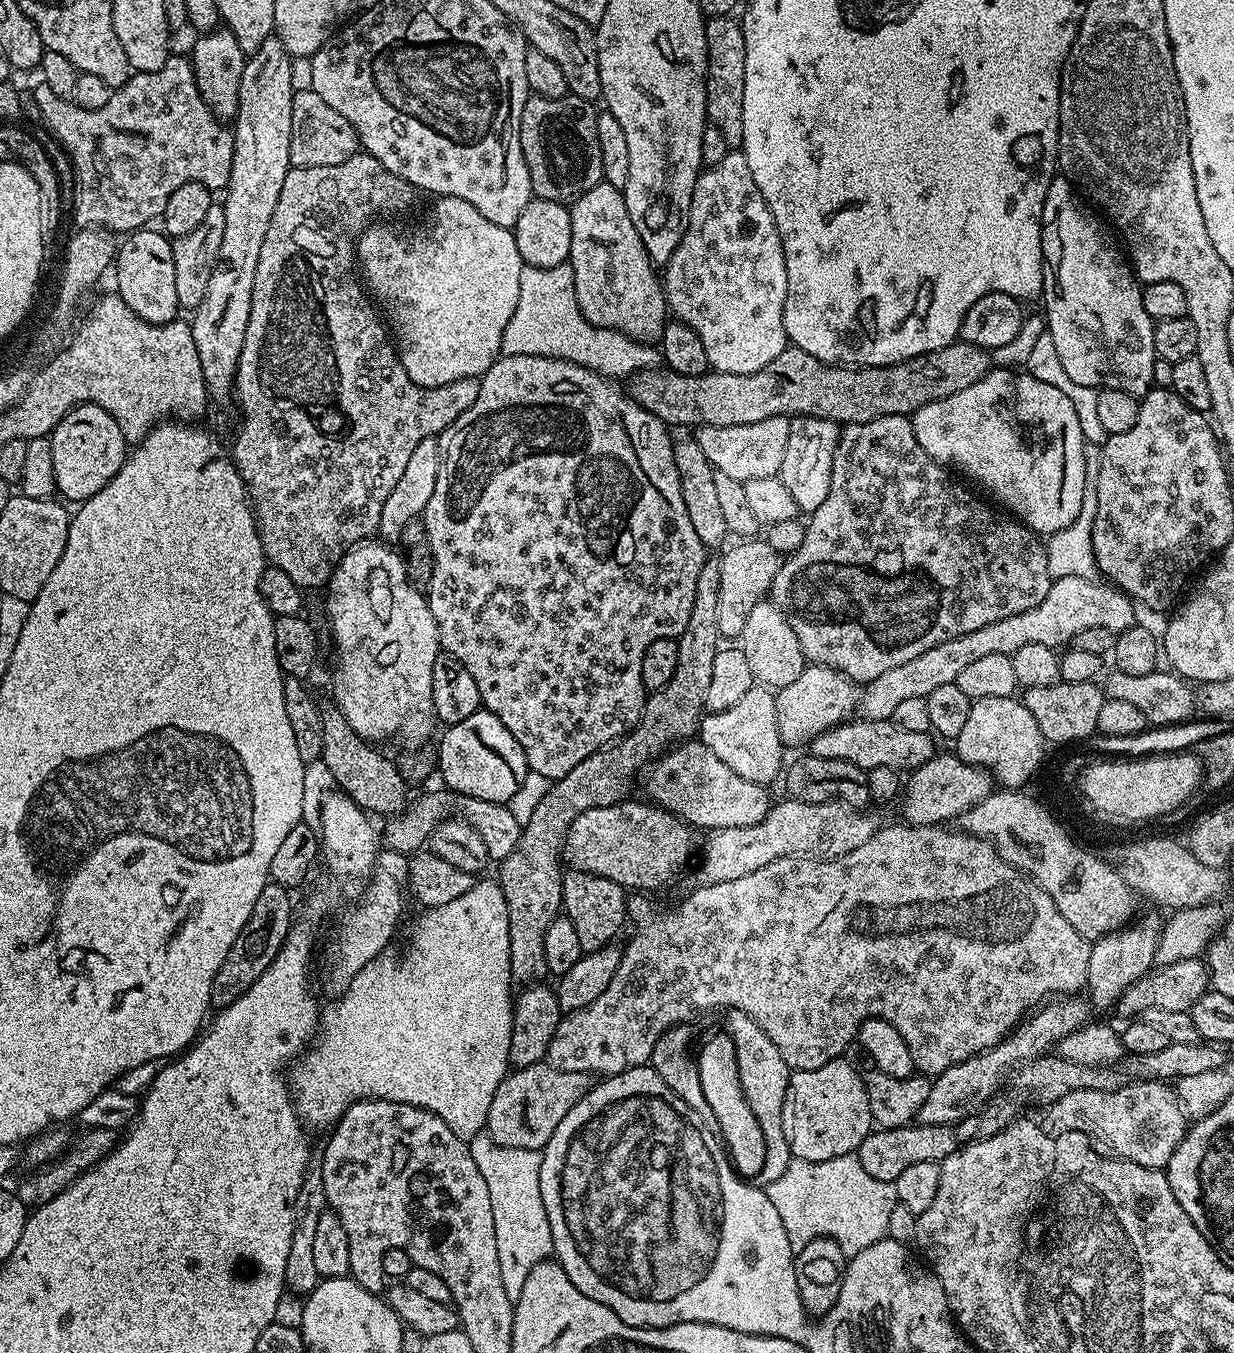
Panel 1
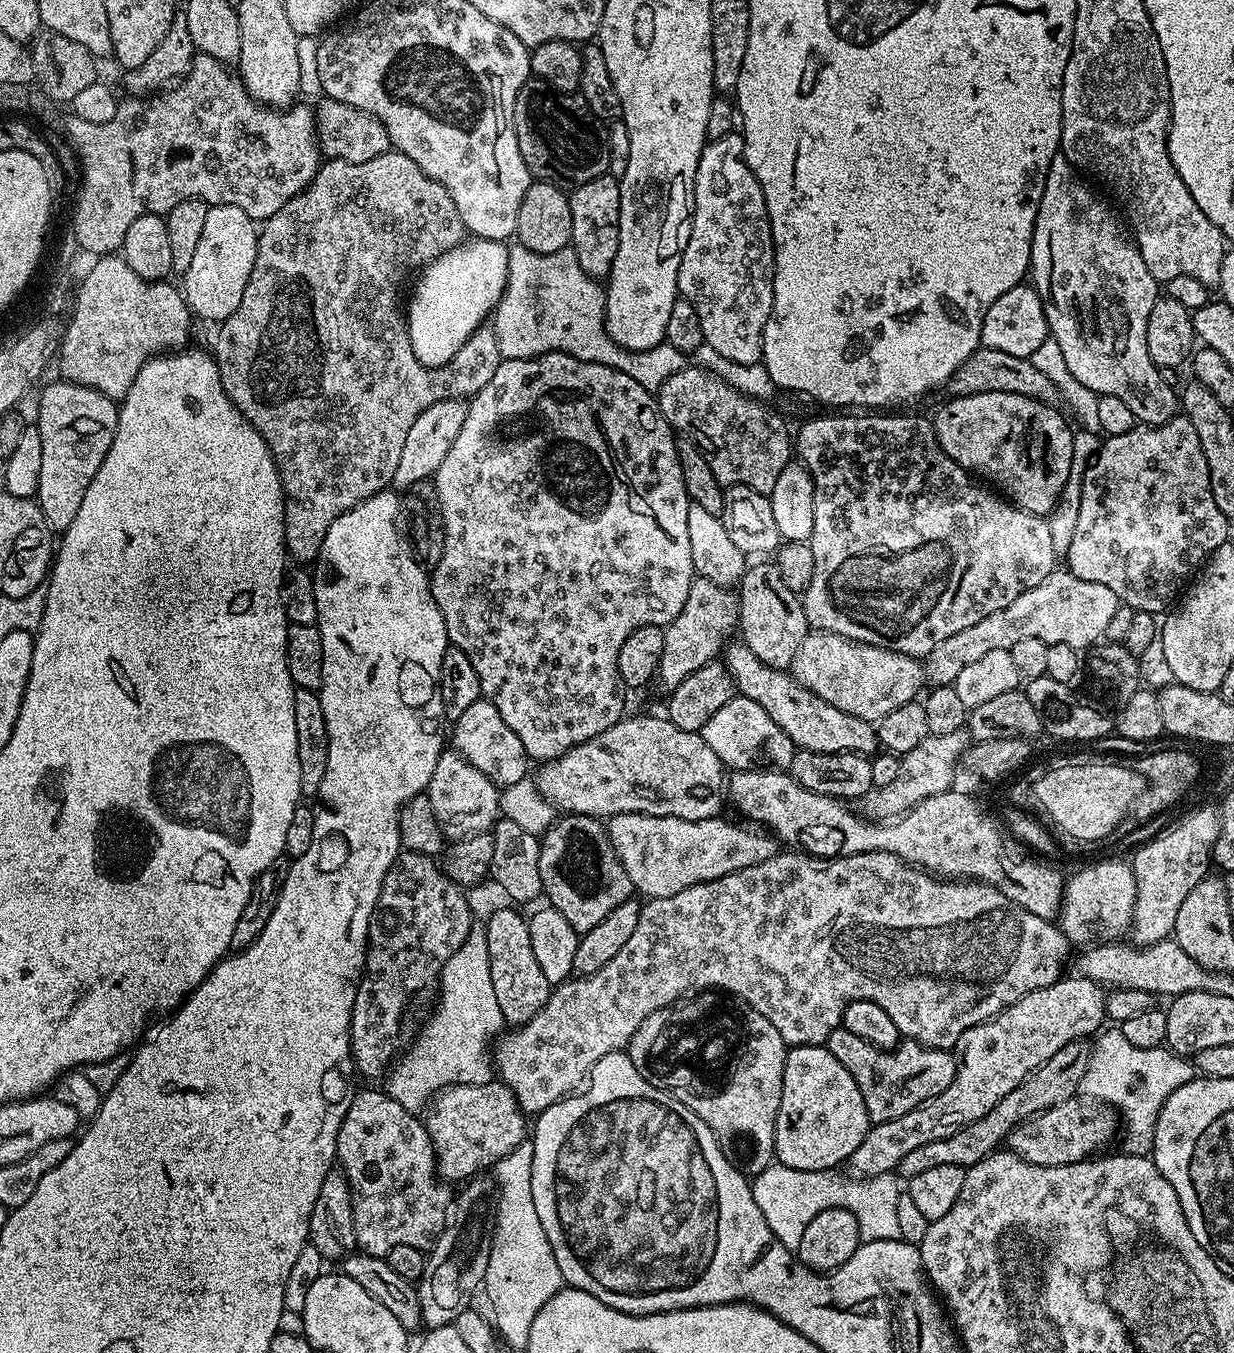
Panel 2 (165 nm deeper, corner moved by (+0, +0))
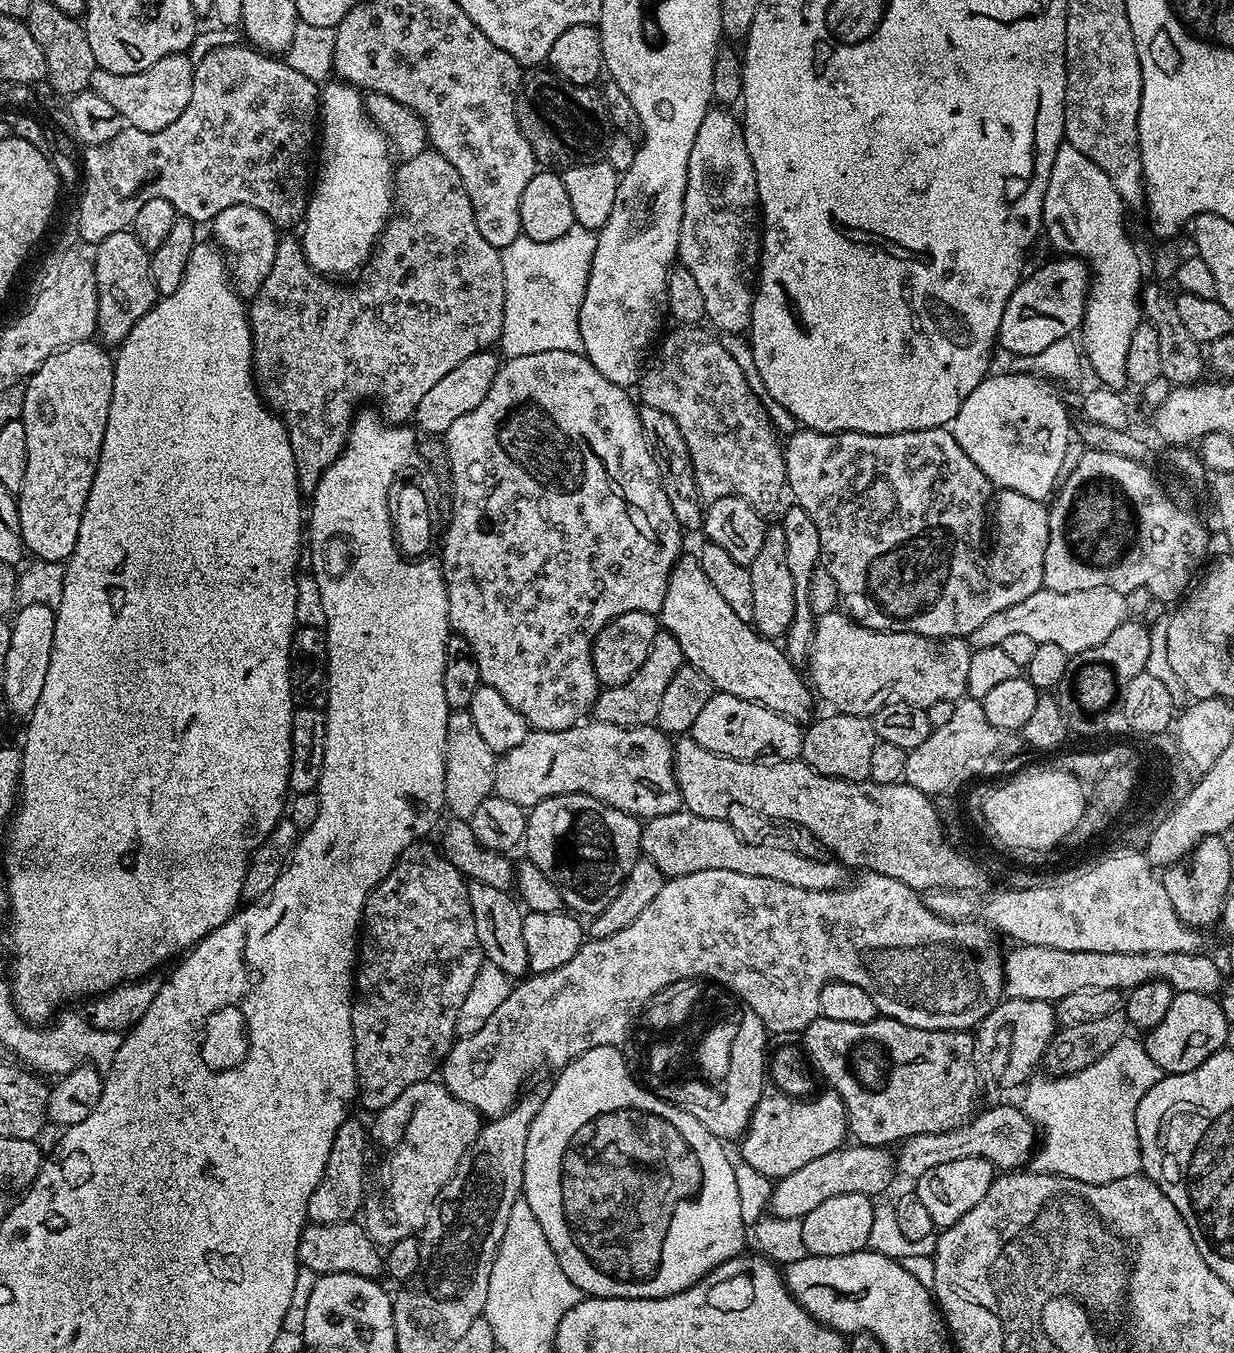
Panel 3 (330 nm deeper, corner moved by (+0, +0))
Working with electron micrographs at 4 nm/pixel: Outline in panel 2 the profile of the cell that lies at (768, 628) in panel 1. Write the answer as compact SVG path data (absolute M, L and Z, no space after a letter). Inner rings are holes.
M775 562L756 564L745 571L738 585L740 601L739 635L746 645L762 662L771 668L791 669L794 654L798 654L798 646L802 646L802 638L810 631L808 619L804 613L804 601L786 582L782 582L782 574L778 572Z

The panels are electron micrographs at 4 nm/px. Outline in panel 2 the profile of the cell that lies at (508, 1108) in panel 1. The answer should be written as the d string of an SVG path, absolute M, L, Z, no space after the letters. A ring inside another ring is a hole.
M493 1078L487 1084L455 1084L453 1088L443 1088L437 1092L426 1112L428 1136L436 1152L436 1170L445 1181L467 1181L469 1178L491 1169L510 1150L517 1148L529 1135L530 1124L526 1113L520 1109L516 1096L499 1079Z

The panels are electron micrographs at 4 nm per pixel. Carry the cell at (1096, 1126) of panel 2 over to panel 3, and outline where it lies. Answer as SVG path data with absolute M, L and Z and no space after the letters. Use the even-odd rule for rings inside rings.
M996 1104L993 1108L977 1111L967 1124L949 1132L918 1134L901 1140L894 1152L897 1173L916 1181L926 1170L943 1166L945 1162L958 1162L958 1158L986 1158L997 1170L1020 1170L1031 1161L1038 1144L1038 1129L1023 1107Z

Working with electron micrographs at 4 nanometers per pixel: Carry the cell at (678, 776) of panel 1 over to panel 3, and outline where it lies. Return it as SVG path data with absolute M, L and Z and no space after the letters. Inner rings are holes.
M581 722L573 728L553 732L529 731L528 736L514 746L514 750L503 753L497 759L494 770L495 795L518 802L518 806L526 810L558 794L581 792L637 818L665 816L681 811L680 786L676 781L676 771L672 769L673 741L665 733L655 726L623 728L599 722L588 723Z

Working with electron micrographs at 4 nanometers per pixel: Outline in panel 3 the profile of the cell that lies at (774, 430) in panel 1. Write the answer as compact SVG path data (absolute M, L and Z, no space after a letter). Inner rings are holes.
M676 326L673 329L660 348L660 360L653 364L651 361L643 369L638 385L639 399L644 399L647 407L670 414L670 418L678 422L678 430L682 438L686 438L686 446L690 450L694 480L698 482L701 500L711 502L723 496L737 496L746 498L746 502L760 513L769 514L775 510L780 495L785 495L788 475L784 469L781 441L776 441L778 433L772 427L766 408L760 405L761 397L749 386L746 374L742 374L742 366L726 354L719 335L704 326Z

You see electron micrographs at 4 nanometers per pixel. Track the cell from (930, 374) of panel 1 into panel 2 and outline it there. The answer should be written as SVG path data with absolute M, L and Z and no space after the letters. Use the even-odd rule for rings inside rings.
M979 347L954 370L954 374L948 380L946 392L949 397L969 396L970 394L1022 394L1022 398L1034 398L1034 402L1042 402L1046 406L1056 408L1061 403L1060 391L1038 366L1034 366L1031 358L1018 358L1015 354L1006 354L1003 350L990 350Z

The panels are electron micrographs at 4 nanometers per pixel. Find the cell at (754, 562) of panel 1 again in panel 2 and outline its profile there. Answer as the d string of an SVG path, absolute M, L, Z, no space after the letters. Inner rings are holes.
M696 576L690 586L690 594L686 594L682 614L678 614L678 618L664 628L662 658L656 671L658 684L664 690L671 690L694 674L694 670L702 670L702 666L713 663L725 651L727 636L737 631L739 623L740 601L737 593L710 582L710 578Z

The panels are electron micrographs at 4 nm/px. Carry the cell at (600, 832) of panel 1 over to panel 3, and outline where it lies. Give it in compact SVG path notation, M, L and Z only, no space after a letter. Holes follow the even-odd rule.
M687 810L651 817L640 829L640 847L666 878L698 870L734 870L750 874L750 878L774 878L774 882L786 882L786 886L802 886L802 890L830 890L845 887L850 876L849 869L835 858L815 860L784 842L755 845L744 841L726 819L702 818Z

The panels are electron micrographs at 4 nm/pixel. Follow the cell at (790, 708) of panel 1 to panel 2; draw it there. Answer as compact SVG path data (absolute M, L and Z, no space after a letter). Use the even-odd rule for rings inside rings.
M815 630L802 638L790 674L806 690L818 694L818 698L826 698L830 706L838 706L838 710L854 714L854 718L873 722L879 722L898 706L913 703L926 684L925 665L915 656L869 644L854 644L833 632Z

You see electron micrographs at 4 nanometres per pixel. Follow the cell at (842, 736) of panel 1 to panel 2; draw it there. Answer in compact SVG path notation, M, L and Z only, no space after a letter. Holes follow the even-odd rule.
M742 642L729 643L723 653L722 662L728 673L734 678L737 693L762 706L778 726L796 745L797 749L805 748L818 754L838 754L839 752L859 752L872 754L877 751L876 730L871 720L854 718L854 714L846 714L838 710L838 706L830 706L826 698L818 698L806 686L799 684L795 678L783 668L771 668L758 658Z

